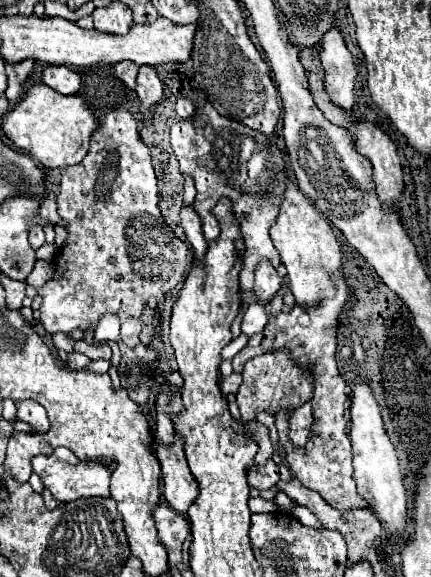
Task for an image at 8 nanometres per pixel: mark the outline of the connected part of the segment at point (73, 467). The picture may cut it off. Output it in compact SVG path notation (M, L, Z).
M56 448L48 456L32 458L32 468L42 478L44 486L52 492L52 496L60 502L72 502L72 500L78 500L78 498L92 498L92 496L110 498L112 470L98 460L90 460L86 464L86 462L78 460L68 448Z

